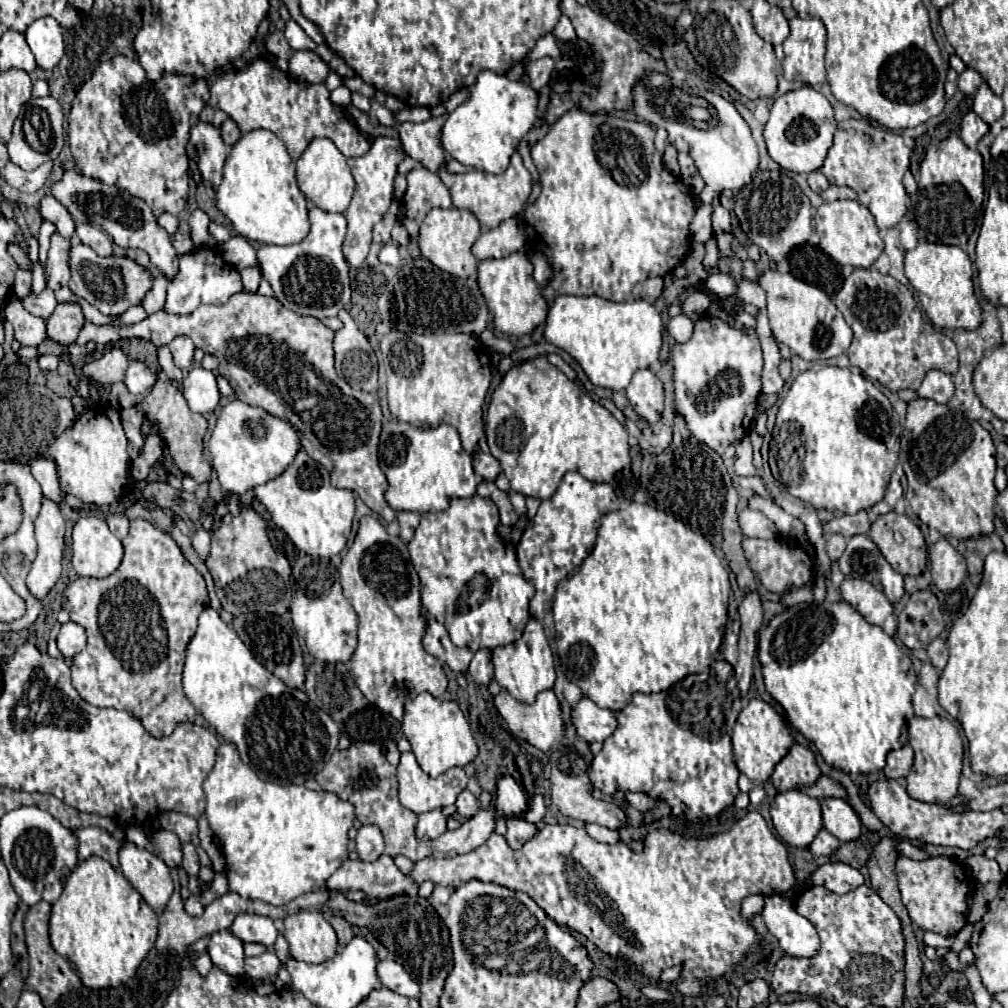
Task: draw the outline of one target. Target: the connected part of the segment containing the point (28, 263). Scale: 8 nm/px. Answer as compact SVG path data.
M16 242L8 244L8 252L10 252L10 256L16 260L18 268L24 268L24 270L30 270L30 268L32 268L32 260L30 260L28 252L26 252L22 246L18 246Z

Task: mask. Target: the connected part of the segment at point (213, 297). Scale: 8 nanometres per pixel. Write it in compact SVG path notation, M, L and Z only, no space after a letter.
M198 248L180 258L180 270L176 280L168 284L166 312L184 314L194 312L200 304L226 304L230 296L240 292L240 272L232 266L224 264L218 248Z

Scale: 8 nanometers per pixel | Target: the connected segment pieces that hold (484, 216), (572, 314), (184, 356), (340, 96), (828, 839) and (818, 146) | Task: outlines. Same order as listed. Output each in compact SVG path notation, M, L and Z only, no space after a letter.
M518 152L512 156L508 170L502 174L486 174L480 170L472 170L466 174L454 174L450 180L452 204L456 208L470 210L478 218L482 228L486 228L486 230L496 228L500 222L504 222L508 218L518 218L526 206L530 190L532 190L532 176L526 170L526 166L522 164L522 158Z
M558 296L548 310L544 338L580 362L594 386L624 390L636 370L658 360L662 346L660 312L646 300L610 302L600 296Z
M178 336L176 340L172 340L172 344L168 346L172 356L174 356L174 364L178 368L190 368L192 364L192 356L194 356L194 344L192 340L188 340L188 336Z
M338 86L336 90L332 90L330 100L332 100L336 106L342 106L342 108L346 108L346 106L352 104L352 102L350 102L350 90L348 90L346 86Z
M824 828L818 832L818 836L812 840L812 844L808 846L808 850L814 854L814 856L832 856L836 850L838 850L840 842L830 834L826 832Z
M802 86L774 100L770 120L764 128L764 138L772 160L776 160L782 168L800 174L810 174L824 164L828 148L832 146L834 130L836 120L832 104L812 86Z

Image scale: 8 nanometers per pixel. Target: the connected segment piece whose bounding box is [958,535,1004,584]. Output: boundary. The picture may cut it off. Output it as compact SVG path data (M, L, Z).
M996 535L988 536L988 538L970 538L970 540L962 540L958 544L958 552L966 558L968 576L974 584L980 584L982 572L984 572L984 558L988 552L994 550L1004 552L1004 544Z

